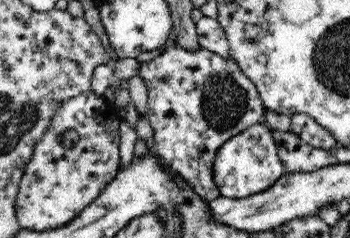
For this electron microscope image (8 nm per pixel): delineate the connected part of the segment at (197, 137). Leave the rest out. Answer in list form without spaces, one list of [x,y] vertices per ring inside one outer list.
[[[167,44],[159,56],[140,63],[137,74],[147,88],[145,116],[153,128],[154,146],[158,156],[171,165],[207,202],[215,200],[220,195],[219,186],[213,177],[213,160],[217,156],[217,150],[229,138],[243,132],[247,127],[264,122],[266,109],[255,83],[247,78],[235,59],[223,59],[219,54],[203,47],[185,50],[179,44]]]

